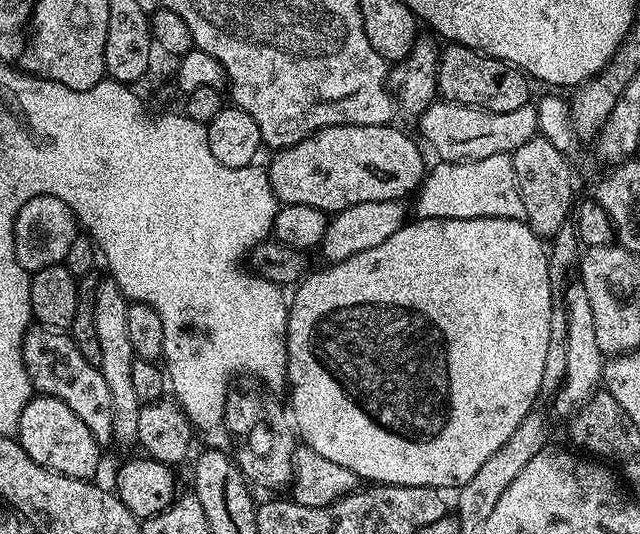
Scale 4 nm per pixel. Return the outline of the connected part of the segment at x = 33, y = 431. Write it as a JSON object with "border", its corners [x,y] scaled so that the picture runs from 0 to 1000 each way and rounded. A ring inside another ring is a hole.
{"border":[[[52,743],[39,764],[36,783],[28,790],[25,820],[56,867],[75,875],[77,880],[89,880],[114,895],[134,895],[153,873],[155,822],[148,820],[147,811],[134,800],[131,787],[125,787],[125,779],[119,779],[119,772],[106,764],[106,757],[94,751],[92,745]]]}

